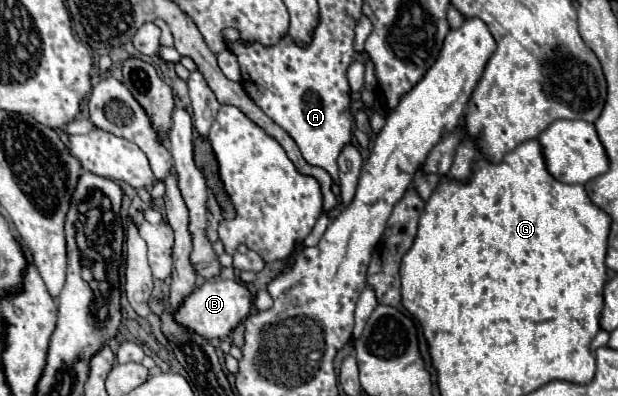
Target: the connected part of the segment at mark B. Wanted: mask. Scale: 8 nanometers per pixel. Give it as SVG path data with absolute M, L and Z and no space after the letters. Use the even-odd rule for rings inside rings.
M211 279L211 281L205 281L195 291L191 291L187 297L183 297L181 305L173 313L173 319L183 329L195 331L197 335L201 335L205 339L223 339L233 331L235 325L239 325L249 315L251 305L253 305L251 295L241 281Z

